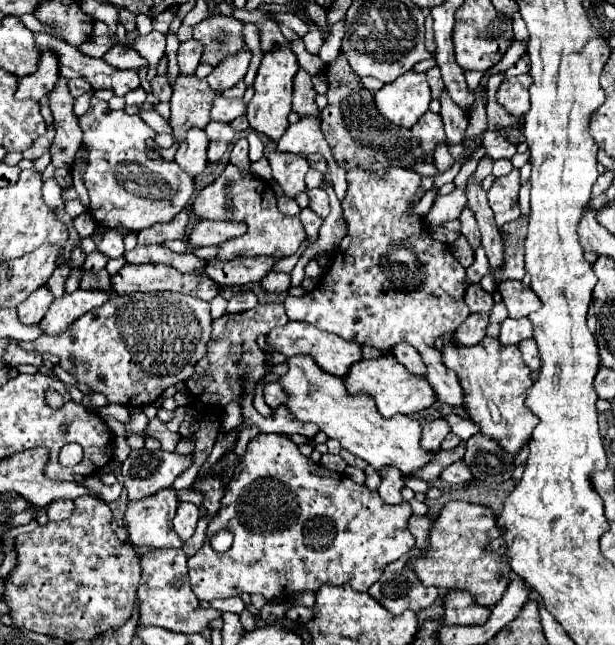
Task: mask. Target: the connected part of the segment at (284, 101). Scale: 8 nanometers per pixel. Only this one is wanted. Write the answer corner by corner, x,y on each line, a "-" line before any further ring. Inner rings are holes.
291,42
283,44
283,46
275,46
273,50
265,52
259,72
255,76
255,84
253,84
253,98
247,106
247,120
251,124
253,130
267,134
269,138
277,140
279,136
283,136
287,124
287,116
291,112
291,96
293,96
293,78
295,72
299,70
299,62
295,52
291,50

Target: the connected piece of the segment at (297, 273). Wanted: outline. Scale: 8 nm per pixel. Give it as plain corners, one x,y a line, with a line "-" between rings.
301,256
299,258
299,262
295,264
295,268
293,268
293,272
291,272
291,286
299,286
301,284
301,280
305,278
305,272
303,272
303,268
307,266
307,258
305,256

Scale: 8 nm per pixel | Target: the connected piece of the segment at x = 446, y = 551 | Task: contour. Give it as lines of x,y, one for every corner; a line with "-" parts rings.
447,502
447,504
441,508
439,516
431,522
429,546
423,550
423,554
421,554
419,558
411,558
411,560
407,562
407,566
417,574
417,578
421,580
423,586
437,586
437,588
443,588
443,590
465,590
465,592
469,592
469,594
475,598
475,602
477,602
479,606
491,608
491,606
495,606
495,604
503,598
503,594
505,594
505,590
507,590
507,586
509,586
507,574
511,572
511,570
507,568
507,562
501,560
501,552
503,552
503,550
491,552
491,554
483,552
485,544
487,544
491,538
497,538
499,534
501,534
501,532
499,532
499,528
495,526
495,516
493,516
491,508
477,506
477,504
469,504
469,502

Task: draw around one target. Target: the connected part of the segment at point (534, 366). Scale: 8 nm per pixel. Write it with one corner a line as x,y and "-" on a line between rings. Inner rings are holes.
533,338
523,340
523,342
519,342
517,346
519,346
521,354
523,354
523,362
525,362
531,370
539,370
541,362
539,362
539,350
537,350
537,346
535,346
535,340
533,340

